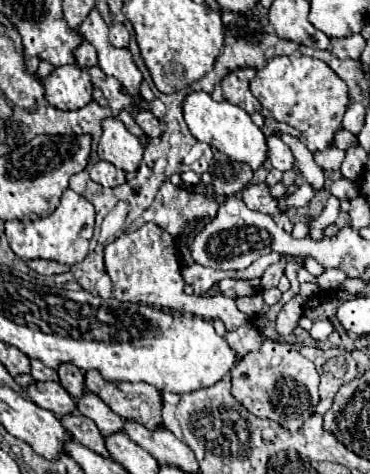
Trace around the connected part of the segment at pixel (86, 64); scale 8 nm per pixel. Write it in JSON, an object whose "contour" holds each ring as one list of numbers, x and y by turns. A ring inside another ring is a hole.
{"contour":[[83,40,83,42,73,50,73,56,75,56,75,60,77,60,77,66,81,66,81,68,91,68,91,66,97,64,97,52,95,52,95,48,93,48,87,40]]}

